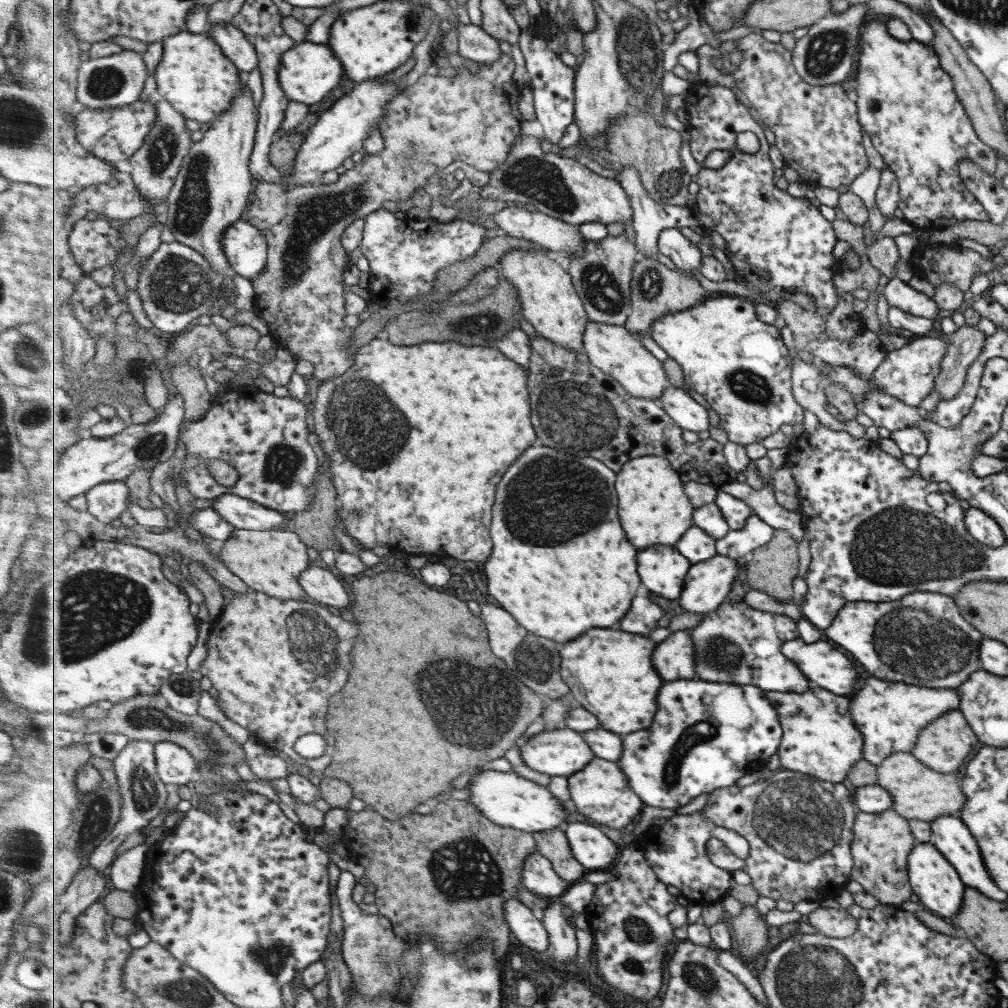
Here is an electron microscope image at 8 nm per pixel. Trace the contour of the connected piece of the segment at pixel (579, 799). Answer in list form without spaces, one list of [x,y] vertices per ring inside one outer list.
[[[595,758],[589,766],[567,778],[570,798],[576,805],[577,811],[588,817],[592,822],[603,824],[615,830],[625,830],[631,823],[635,823],[646,803],[631,788],[621,765],[610,760]]]

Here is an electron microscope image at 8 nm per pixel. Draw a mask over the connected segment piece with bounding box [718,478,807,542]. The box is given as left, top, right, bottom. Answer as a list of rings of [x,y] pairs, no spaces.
[[[762,478],[763,489],[756,490],[748,486],[745,481],[731,483],[723,481],[718,487],[719,491],[725,491],[741,500],[744,500],[767,524],[775,529],[788,530],[795,537],[795,542],[803,540],[806,530],[803,530],[800,510],[786,510],[777,504],[772,478]]]

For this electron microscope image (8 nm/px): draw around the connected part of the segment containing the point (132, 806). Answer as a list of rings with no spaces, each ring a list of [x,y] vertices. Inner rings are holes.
[[[131,740],[112,763],[118,777],[119,791],[122,795],[122,813],[120,821],[89,857],[90,865],[99,874],[106,873],[109,866],[111,868],[117,858],[115,852],[123,844],[123,841],[127,840],[130,834],[143,830],[150,822],[153,822],[153,819],[161,814],[163,806],[169,800],[170,786],[165,784],[158,775],[155,743],[148,740]]]

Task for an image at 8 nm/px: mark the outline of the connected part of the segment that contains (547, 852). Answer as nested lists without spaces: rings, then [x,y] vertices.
[[[554,828],[551,831],[536,832],[532,835],[538,843],[538,851],[554,864],[554,869],[563,880],[583,880],[583,876],[589,870],[575,859],[565,829]]]

